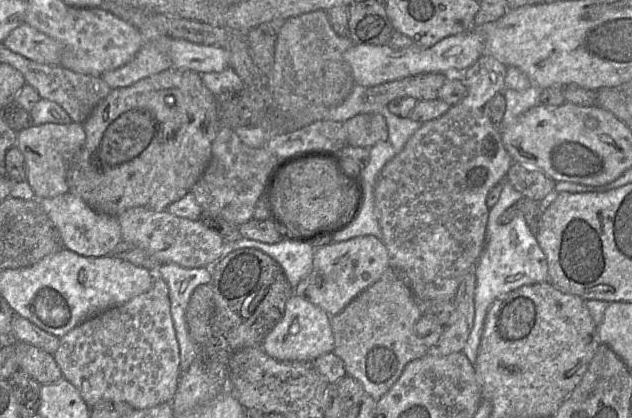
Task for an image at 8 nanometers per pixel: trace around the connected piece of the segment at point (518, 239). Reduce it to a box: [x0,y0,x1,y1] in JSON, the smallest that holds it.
[462,180,549,365]

